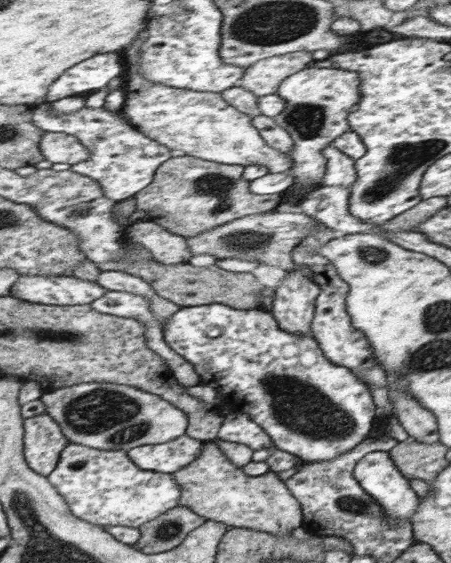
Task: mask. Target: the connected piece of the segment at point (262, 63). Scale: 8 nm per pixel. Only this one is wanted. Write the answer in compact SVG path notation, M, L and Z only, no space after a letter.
M307 51L266 58L248 66L238 86L258 97L273 94L284 78L303 70L313 62L312 53Z

